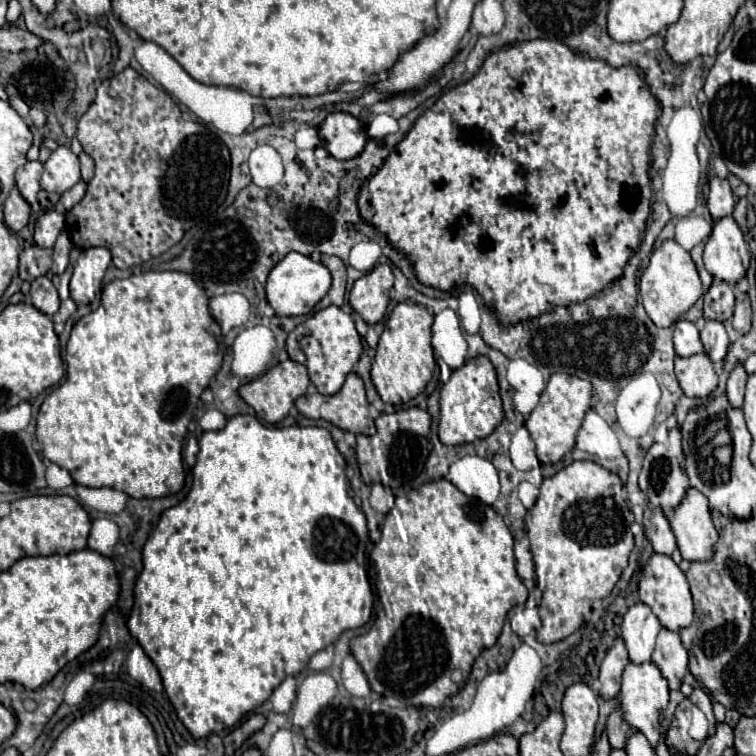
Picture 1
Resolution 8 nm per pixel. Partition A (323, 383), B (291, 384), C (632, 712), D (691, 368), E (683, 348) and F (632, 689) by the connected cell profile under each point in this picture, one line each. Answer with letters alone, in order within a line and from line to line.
A
B
C F
D
E

